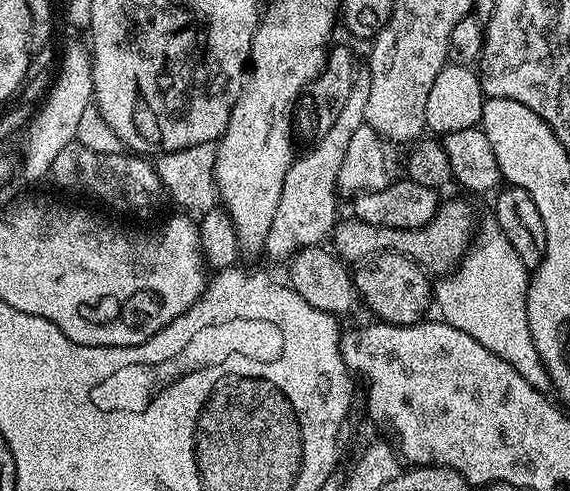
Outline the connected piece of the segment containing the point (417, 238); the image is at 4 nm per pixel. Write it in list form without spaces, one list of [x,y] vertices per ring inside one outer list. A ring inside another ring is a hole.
[[[450,198],[439,205],[438,210],[428,220],[426,226],[415,230],[384,228],[376,224],[364,224],[353,216],[339,221],[332,235],[332,250],[347,264],[361,264],[376,254],[393,252],[410,258],[430,276],[445,276],[462,261],[476,237],[476,218],[474,210],[462,198]]]

